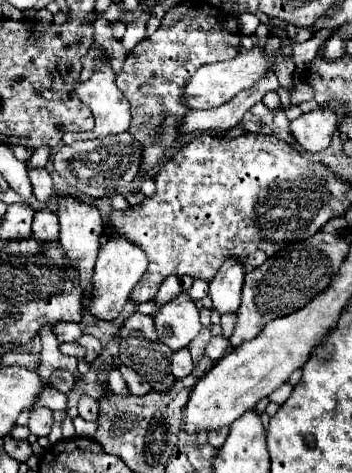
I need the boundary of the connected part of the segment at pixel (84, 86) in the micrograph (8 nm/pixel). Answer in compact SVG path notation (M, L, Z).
M107 59L95 61L95 73L91 75L91 79L85 81L85 83L77 83L77 95L93 111L93 115L95 115L95 129L89 131L89 133L69 133L69 135L63 135L63 143L83 141L83 139L101 139L101 137L123 133L123 131L129 129L129 121L131 121L129 103L125 101L123 93L117 89L115 73L113 73L113 69L111 69Z

